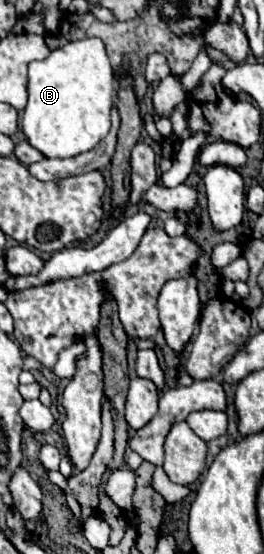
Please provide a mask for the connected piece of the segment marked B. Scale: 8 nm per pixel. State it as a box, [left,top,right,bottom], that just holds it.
[21,38,115,158]

